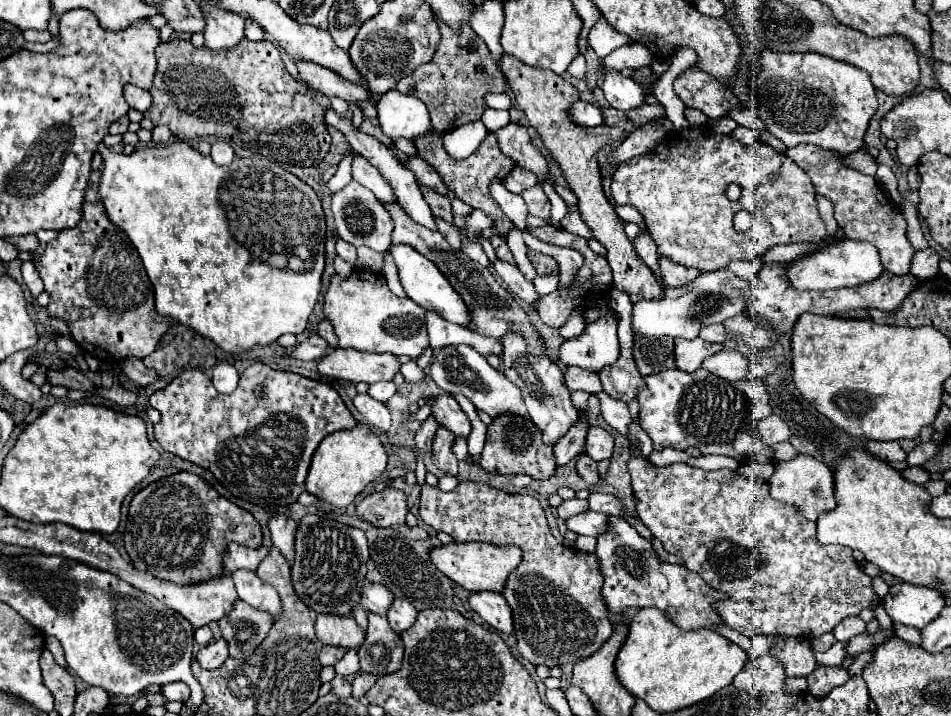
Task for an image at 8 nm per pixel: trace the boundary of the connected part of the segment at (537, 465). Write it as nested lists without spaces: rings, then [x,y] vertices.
[[[498,417],[488,427],[488,439],[482,451],[480,467],[496,475],[518,475],[524,473],[538,481],[550,479],[556,473],[556,463],[552,457],[552,445],[544,444],[540,429],[524,417]]]

